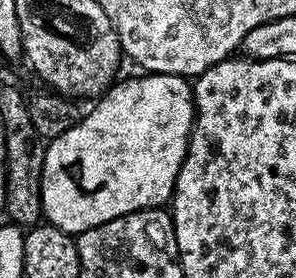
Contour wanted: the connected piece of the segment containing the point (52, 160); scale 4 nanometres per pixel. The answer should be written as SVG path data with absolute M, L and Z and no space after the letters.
M171 73L138 76L142 77L130 77L127 81L112 84L93 102L94 110L87 117L85 114L77 125L46 145L42 215L49 224L65 233L77 235L129 213L165 206L173 198L174 184L178 182L178 172L194 131L194 90L187 78Z

